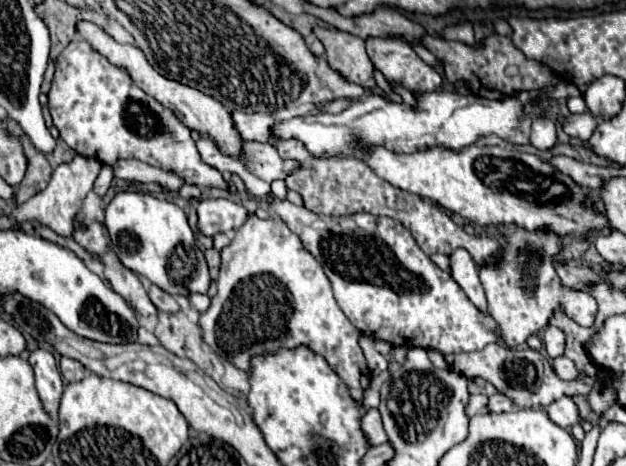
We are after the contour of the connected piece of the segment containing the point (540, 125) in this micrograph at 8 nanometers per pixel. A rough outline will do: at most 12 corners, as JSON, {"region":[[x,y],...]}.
{"region":[[534,119],[530,141],[540,151],[556,145],[556,123]]}

